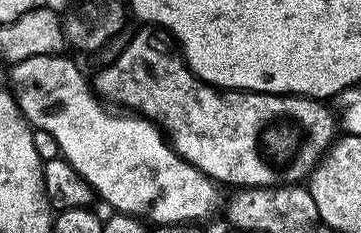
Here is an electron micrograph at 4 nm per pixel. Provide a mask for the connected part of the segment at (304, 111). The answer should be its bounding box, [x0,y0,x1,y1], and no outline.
[92,29,336,188]

